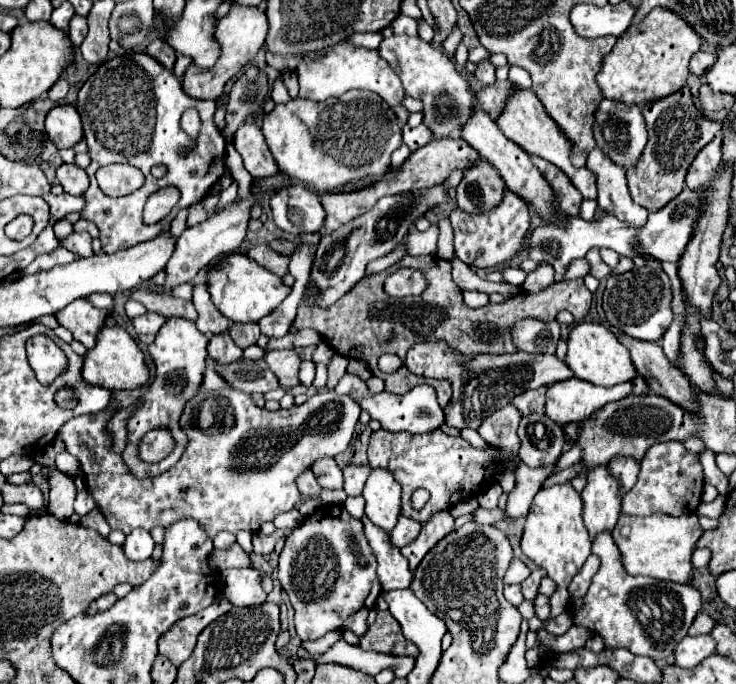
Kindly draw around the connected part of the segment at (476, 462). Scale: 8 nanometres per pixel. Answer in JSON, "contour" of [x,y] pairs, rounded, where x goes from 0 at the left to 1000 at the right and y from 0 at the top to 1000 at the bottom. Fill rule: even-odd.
{"contour":[[[518,626],[504,635],[499,664],[504,684],[523,684],[534,690],[534,696],[548,713],[548,754],[556,754],[572,766],[580,763],[586,751],[605,743],[615,743],[629,728],[651,725],[654,716],[667,711],[670,699],[678,693],[681,678],[686,673],[681,658],[673,652],[664,658],[648,658],[626,637],[615,640],[602,635],[599,629],[588,629],[580,635],[556,635],[556,632],[534,635]],[[567,713],[577,713],[586,722],[586,728],[572,746],[564,746],[558,740],[558,725]]]}

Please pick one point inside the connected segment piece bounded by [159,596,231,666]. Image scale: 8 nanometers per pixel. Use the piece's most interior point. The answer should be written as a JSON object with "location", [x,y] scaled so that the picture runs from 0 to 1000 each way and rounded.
{"location":[240,942]}

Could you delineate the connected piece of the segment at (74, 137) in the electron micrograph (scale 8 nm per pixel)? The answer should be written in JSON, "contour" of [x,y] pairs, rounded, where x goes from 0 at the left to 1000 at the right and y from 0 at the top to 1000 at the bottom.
{"contour":[[[77,155],[64,167],[61,187],[77,216],[99,216],[113,205],[110,173],[99,155]]]}

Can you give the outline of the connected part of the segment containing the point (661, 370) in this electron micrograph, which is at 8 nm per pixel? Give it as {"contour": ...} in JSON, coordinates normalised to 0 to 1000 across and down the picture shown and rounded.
{"contour":[[[841,485],[838,494],[844,497],[846,506],[855,509],[857,526],[868,550],[876,550],[887,576],[904,579],[914,591],[933,596],[933,602],[950,602],[950,585],[936,556],[925,550],[925,544],[904,523],[893,500],[865,497],[865,494],[849,491],[846,485]]]}

